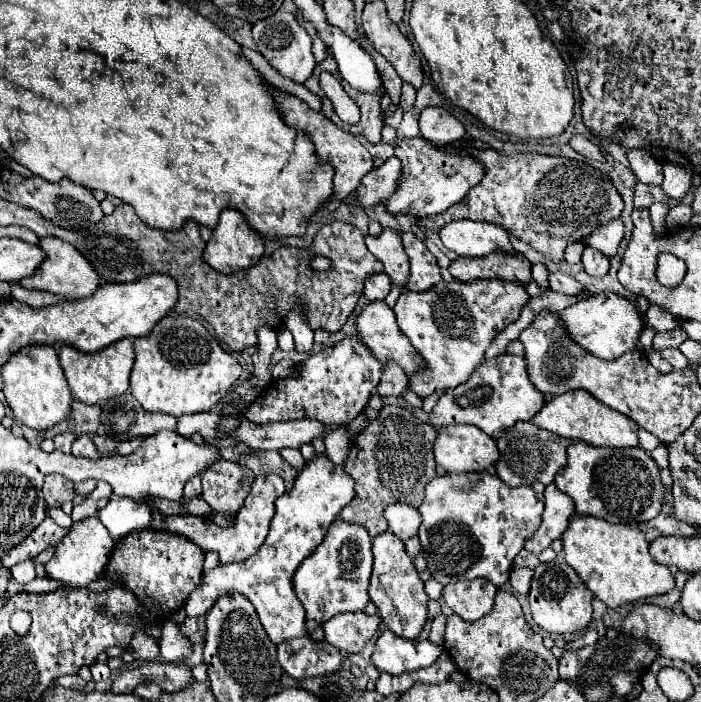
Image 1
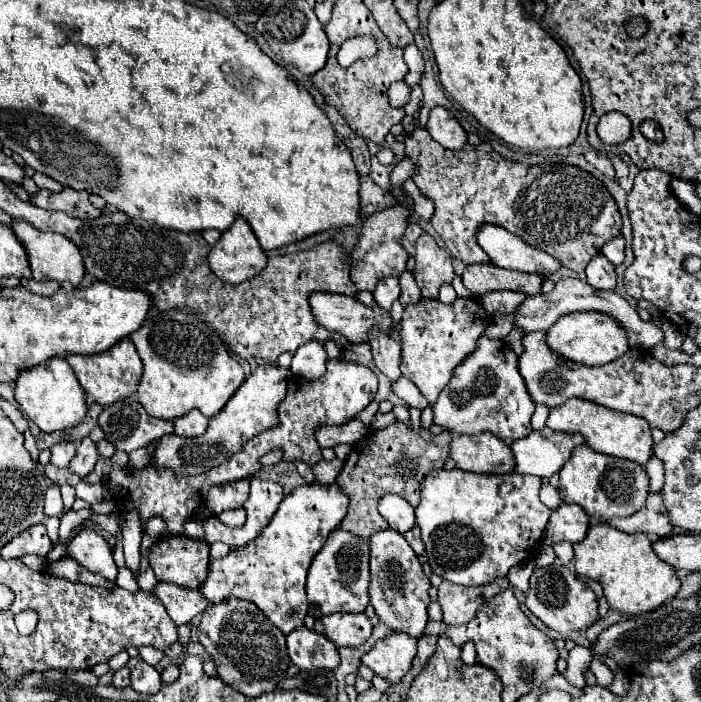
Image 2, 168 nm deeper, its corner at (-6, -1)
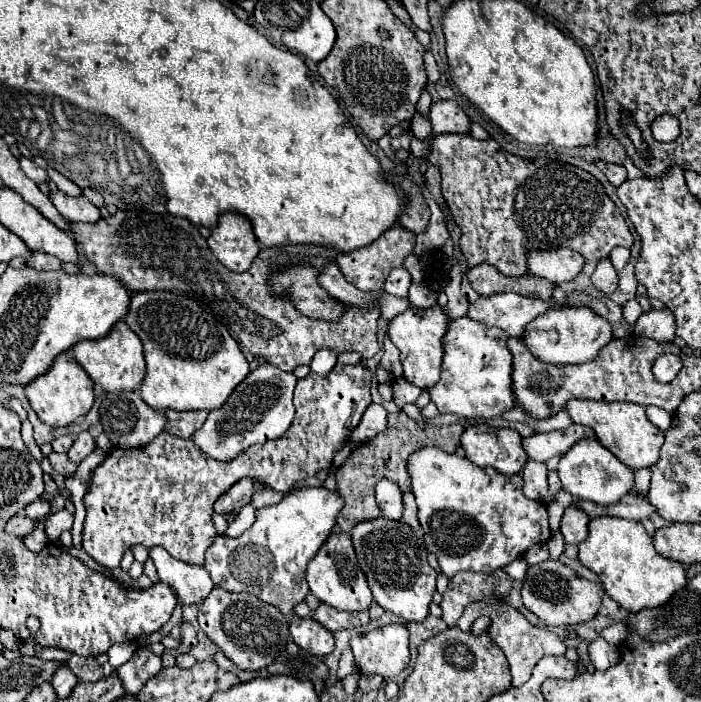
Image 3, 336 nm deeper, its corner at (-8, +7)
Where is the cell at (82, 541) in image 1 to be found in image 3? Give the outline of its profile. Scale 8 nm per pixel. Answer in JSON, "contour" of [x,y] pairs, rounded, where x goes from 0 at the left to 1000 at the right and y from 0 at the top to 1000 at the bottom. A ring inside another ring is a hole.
{"contour":[[[478,520],[469,534],[458,537],[452,531],[441,531],[438,537],[424,543],[421,551],[421,597],[407,620],[398,625],[355,637],[352,642],[341,645],[335,654],[315,660],[307,654],[295,654],[287,642],[278,642],[272,637],[270,625],[258,625],[250,620],[238,620],[235,614],[224,620],[210,637],[193,637],[193,640],[161,640],[150,657],[136,668],[133,685],[127,694],[127,702],[121,705],[121,748],[118,748],[118,782],[127,793],[133,793],[141,805],[161,811],[170,808],[178,782],[190,776],[204,776],[210,782],[215,779],[233,779],[241,785],[250,796],[258,796],[264,802],[290,805],[290,791],[295,779],[310,765],[304,748],[301,748],[301,731],[307,711],[321,702],[332,688],[338,688],[347,679],[369,682],[372,688],[381,688],[381,694],[409,702],[418,697],[418,691],[427,682],[444,679],[458,668],[469,668],[475,660],[478,642],[495,628],[495,620],[501,611],[509,608],[518,585],[529,577],[529,537],[532,531],[518,520]]]}

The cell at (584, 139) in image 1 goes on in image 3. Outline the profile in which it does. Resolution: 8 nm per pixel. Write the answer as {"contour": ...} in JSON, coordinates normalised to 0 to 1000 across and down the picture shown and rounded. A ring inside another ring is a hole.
{"contour":[[[849,229],[849,235],[866,249],[866,255],[877,264],[877,266],[883,266],[892,255],[894,255],[894,244],[892,244],[892,238],[889,235],[877,235],[877,232],[863,232],[863,229]]]}

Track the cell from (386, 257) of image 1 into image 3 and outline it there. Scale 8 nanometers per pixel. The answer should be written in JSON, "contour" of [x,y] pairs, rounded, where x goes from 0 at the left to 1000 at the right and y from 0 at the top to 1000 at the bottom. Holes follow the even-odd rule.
{"contour":[[[589,403],[583,409],[583,432],[589,437],[601,437],[601,440],[618,437],[623,432],[623,417],[603,403]]]}

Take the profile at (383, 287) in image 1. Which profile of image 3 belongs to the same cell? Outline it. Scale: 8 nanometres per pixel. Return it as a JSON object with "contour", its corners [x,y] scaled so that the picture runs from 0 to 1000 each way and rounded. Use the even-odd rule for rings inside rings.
{"contour":[[[566,380],[563,386],[555,389],[555,395],[549,397],[549,417],[563,420],[563,423],[581,423],[586,406],[586,392],[578,380]]]}

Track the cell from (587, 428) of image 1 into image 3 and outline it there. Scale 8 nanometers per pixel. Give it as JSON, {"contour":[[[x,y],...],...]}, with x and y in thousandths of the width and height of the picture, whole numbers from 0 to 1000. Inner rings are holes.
{"contour":[[[809,571],[806,585],[812,588],[812,594],[820,603],[837,605],[849,614],[854,631],[860,637],[866,637],[872,645],[877,645],[892,662],[903,665],[903,668],[914,668],[914,665],[929,665],[937,660],[940,654],[940,640],[949,628],[946,617],[923,597],[920,583],[914,577],[903,577],[903,574],[854,574],[854,571]]]}

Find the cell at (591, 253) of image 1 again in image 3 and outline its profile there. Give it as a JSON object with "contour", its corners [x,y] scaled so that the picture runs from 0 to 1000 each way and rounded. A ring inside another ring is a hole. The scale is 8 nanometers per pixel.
{"contour":[[[866,366],[854,372],[849,389],[843,392],[843,400],[846,400],[849,412],[857,415],[860,420],[872,420],[872,417],[877,417],[883,397],[880,397],[880,386],[877,386],[874,375],[872,375]]]}

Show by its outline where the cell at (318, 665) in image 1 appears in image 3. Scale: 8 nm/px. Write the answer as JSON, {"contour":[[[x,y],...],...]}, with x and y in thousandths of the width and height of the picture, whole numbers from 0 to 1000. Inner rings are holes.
{"contour":[[[418,876],[412,899],[415,899],[418,913],[444,933],[464,936],[478,925],[475,902],[469,896],[464,896],[455,885],[444,882],[444,879],[429,882],[429,879]]]}

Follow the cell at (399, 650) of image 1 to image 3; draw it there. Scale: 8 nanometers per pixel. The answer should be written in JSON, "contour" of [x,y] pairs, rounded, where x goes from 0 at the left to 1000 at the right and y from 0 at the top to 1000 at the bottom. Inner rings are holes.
{"contour":[[[572,887],[549,890],[504,907],[501,927],[515,959],[538,959],[558,967],[583,944],[583,899]]]}

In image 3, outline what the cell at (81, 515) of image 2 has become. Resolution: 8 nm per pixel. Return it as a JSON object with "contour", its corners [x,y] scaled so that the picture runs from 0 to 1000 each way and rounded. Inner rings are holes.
{"contour":[[[87,725],[84,731],[73,734],[73,751],[81,756],[96,756],[104,748],[104,734],[96,725]]]}

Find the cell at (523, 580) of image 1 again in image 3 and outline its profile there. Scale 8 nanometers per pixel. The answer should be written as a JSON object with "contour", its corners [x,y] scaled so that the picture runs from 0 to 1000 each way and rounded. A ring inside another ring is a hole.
{"contour":[[[746,793],[729,799],[723,808],[718,808],[718,813],[723,813],[723,819],[729,825],[738,825],[738,828],[746,828],[749,825],[749,816],[752,816],[752,799]]]}

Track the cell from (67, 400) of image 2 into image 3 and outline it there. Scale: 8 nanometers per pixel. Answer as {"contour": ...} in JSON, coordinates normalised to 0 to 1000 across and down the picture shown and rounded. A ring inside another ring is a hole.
{"contour":[[[90,500],[70,523],[67,534],[56,534],[41,548],[36,548],[36,563],[53,588],[53,594],[70,608],[96,608],[104,600],[121,594],[133,577],[133,543],[127,534],[107,517],[101,500]]]}

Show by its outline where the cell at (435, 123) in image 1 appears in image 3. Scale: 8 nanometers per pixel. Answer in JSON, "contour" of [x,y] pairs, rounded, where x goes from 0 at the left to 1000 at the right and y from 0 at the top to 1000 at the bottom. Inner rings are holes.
{"contour":[[[623,144],[615,150],[612,172],[618,178],[618,192],[632,189],[669,189],[669,170],[663,158],[649,144]]]}

